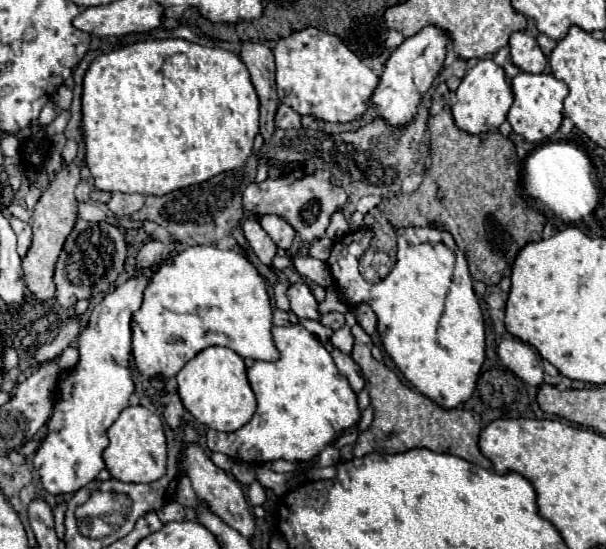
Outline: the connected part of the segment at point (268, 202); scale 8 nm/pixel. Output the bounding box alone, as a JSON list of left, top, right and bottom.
[241,170,347,242]

